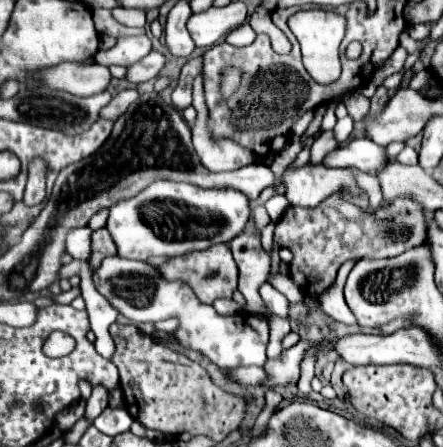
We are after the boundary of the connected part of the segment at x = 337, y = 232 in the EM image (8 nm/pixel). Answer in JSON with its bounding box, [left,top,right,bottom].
[274,193,426,299]

